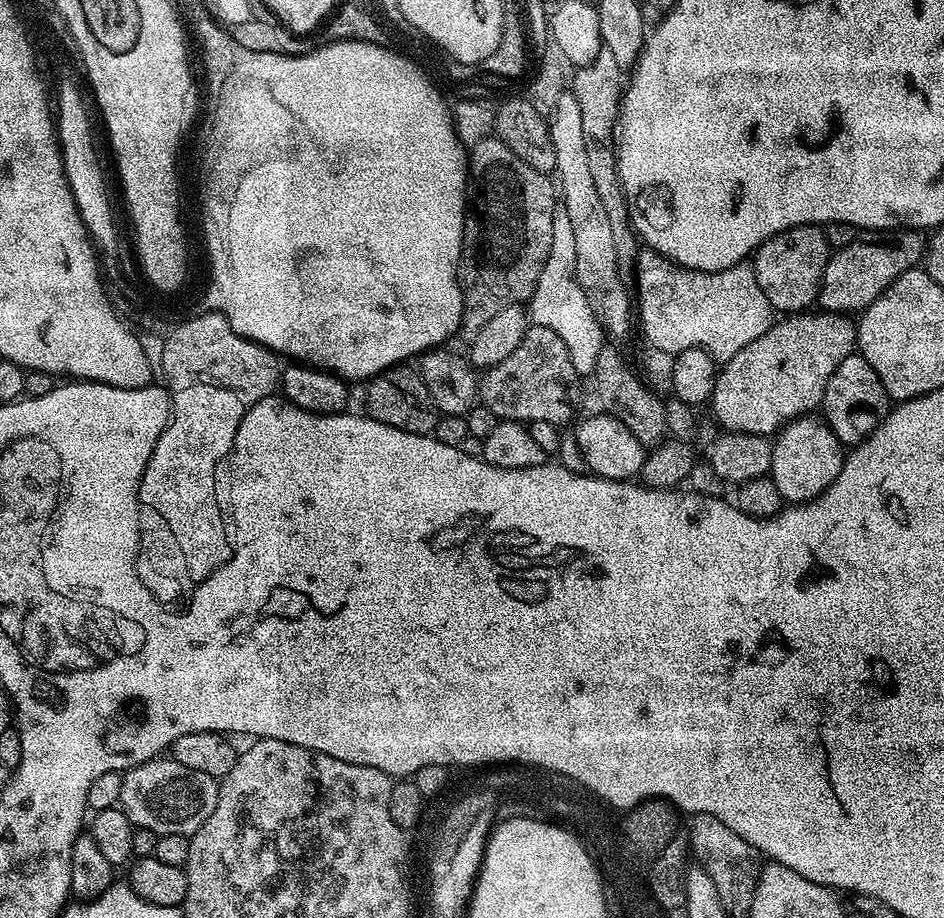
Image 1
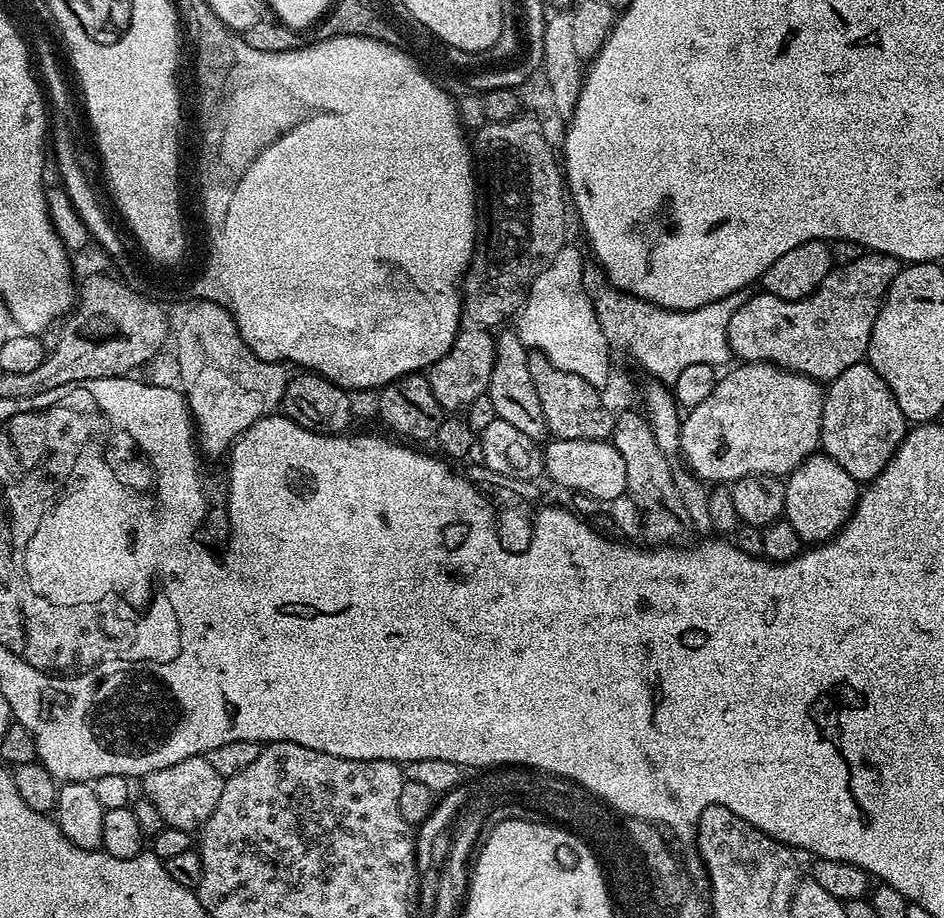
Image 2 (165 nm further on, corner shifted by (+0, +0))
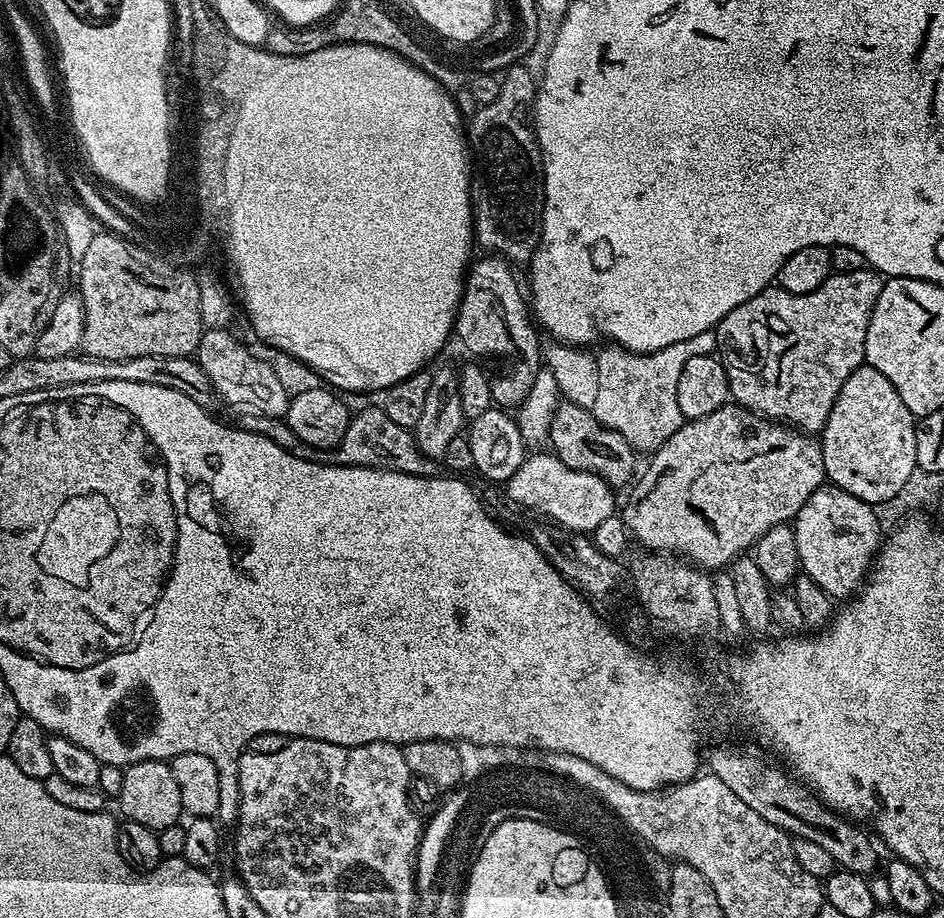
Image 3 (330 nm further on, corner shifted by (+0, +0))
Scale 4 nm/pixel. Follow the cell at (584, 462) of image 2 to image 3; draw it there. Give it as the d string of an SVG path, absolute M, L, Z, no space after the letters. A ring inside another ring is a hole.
M554 454L529 455L506 482L508 496L516 504L549 516L556 524L569 528L572 534L592 534L606 518L617 511L617 493L598 474L574 470Z

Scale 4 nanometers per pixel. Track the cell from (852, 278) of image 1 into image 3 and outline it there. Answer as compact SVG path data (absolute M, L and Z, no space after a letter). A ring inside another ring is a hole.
M865 266L862 270L854 270L850 274L833 272L831 276L826 278L826 282L822 282L822 286L818 286L818 290L810 290L810 294L790 294L785 288L769 286L763 288L758 294L754 294L754 298L742 302L742 306L730 310L730 314L726 314L726 318L720 320L714 331L718 358L724 363L724 369L728 375L728 391L731 399L740 407L755 412L757 416L799 428L805 434L823 433L826 418L830 418L830 410L834 406L834 398L838 398L838 390L842 390L842 382L846 382L846 378L850 378L850 374L854 374L854 370L858 370L860 365L865 363L866 330L870 326L872 311L878 302L878 294L883 285L884 280L881 273Z

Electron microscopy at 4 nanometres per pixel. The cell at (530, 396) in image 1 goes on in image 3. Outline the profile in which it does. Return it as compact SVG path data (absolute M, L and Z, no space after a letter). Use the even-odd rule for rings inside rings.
M560 402L553 415L548 440L552 446L551 451L563 464L574 470L598 474L614 490L620 490L623 484L631 485L637 475L637 453L626 442L626 438L605 428L593 412L582 406Z

